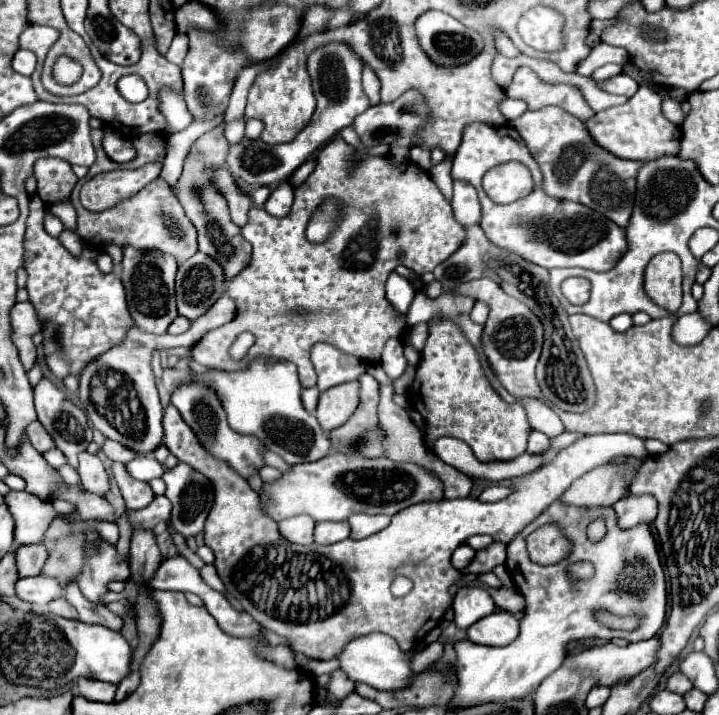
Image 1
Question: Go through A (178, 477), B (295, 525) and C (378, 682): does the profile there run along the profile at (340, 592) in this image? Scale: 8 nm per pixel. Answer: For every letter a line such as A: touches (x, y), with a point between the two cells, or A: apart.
A: touches (210, 488)
B: touches (289, 540)
C: touches (381, 633)

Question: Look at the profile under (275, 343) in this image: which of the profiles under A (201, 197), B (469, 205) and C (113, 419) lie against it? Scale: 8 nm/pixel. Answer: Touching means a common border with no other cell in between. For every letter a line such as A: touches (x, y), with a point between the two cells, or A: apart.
A: touches (249, 256)
B: touches (453, 216)
C: touches (222, 323)

